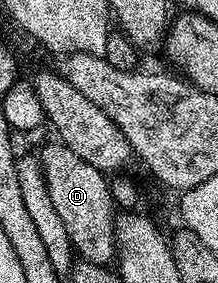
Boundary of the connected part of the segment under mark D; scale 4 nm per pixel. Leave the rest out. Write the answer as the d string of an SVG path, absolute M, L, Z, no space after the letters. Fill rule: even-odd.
M54 142L41 155L43 177L47 180L49 198L53 198L53 210L61 214L61 222L71 237L71 247L90 264L110 265L117 256L115 226L117 207L111 199L111 185L101 169L79 158L62 142Z

